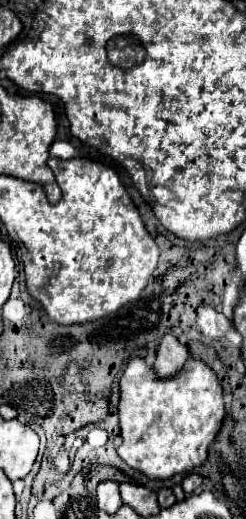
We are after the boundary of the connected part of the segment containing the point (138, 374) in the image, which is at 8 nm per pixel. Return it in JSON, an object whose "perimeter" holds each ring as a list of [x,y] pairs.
{"perimeter":[[[134,357],[120,379],[120,403],[118,403],[118,419],[120,419],[120,437],[122,443],[118,447],[118,455],[132,467],[142,471],[150,479],[170,479],[178,473],[190,473],[194,467],[200,467],[208,459],[208,449],[222,427],[226,417],[222,387],[214,375],[214,371],[202,363],[200,359],[188,359],[184,369],[168,379],[156,375],[152,367],[146,365],[144,359]]]}

